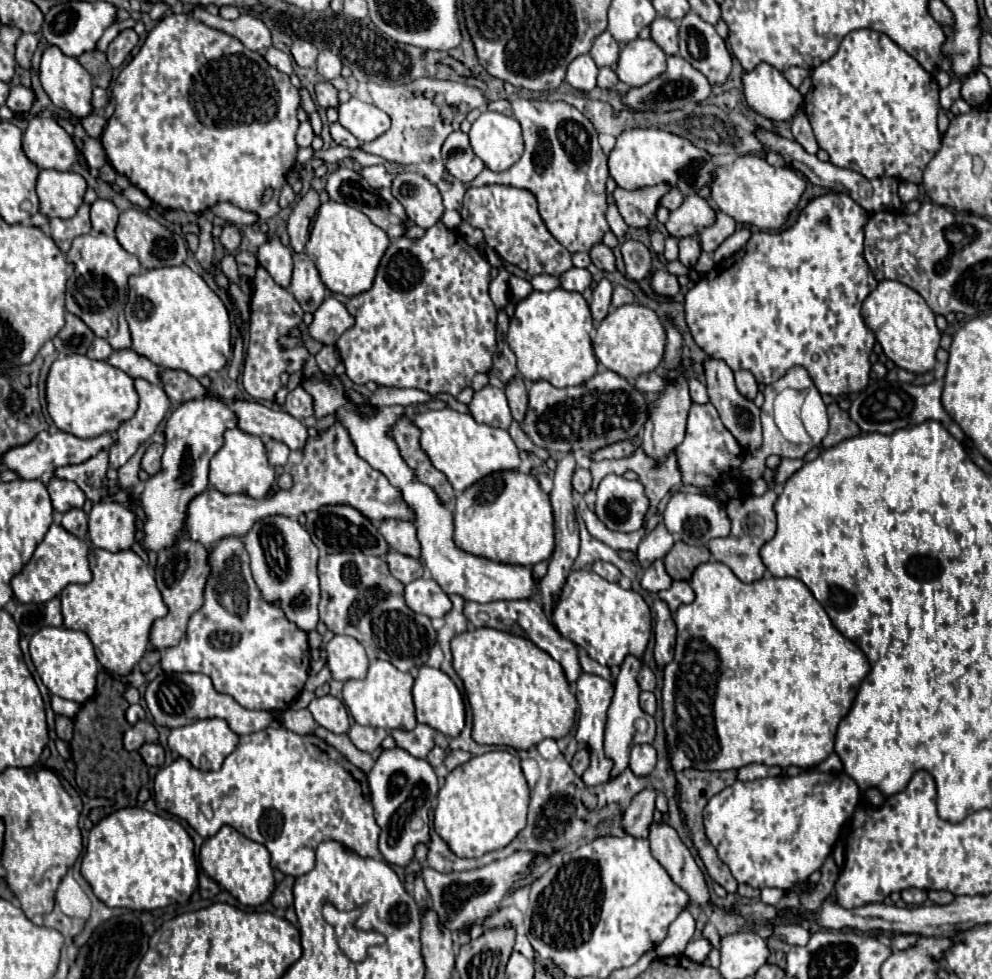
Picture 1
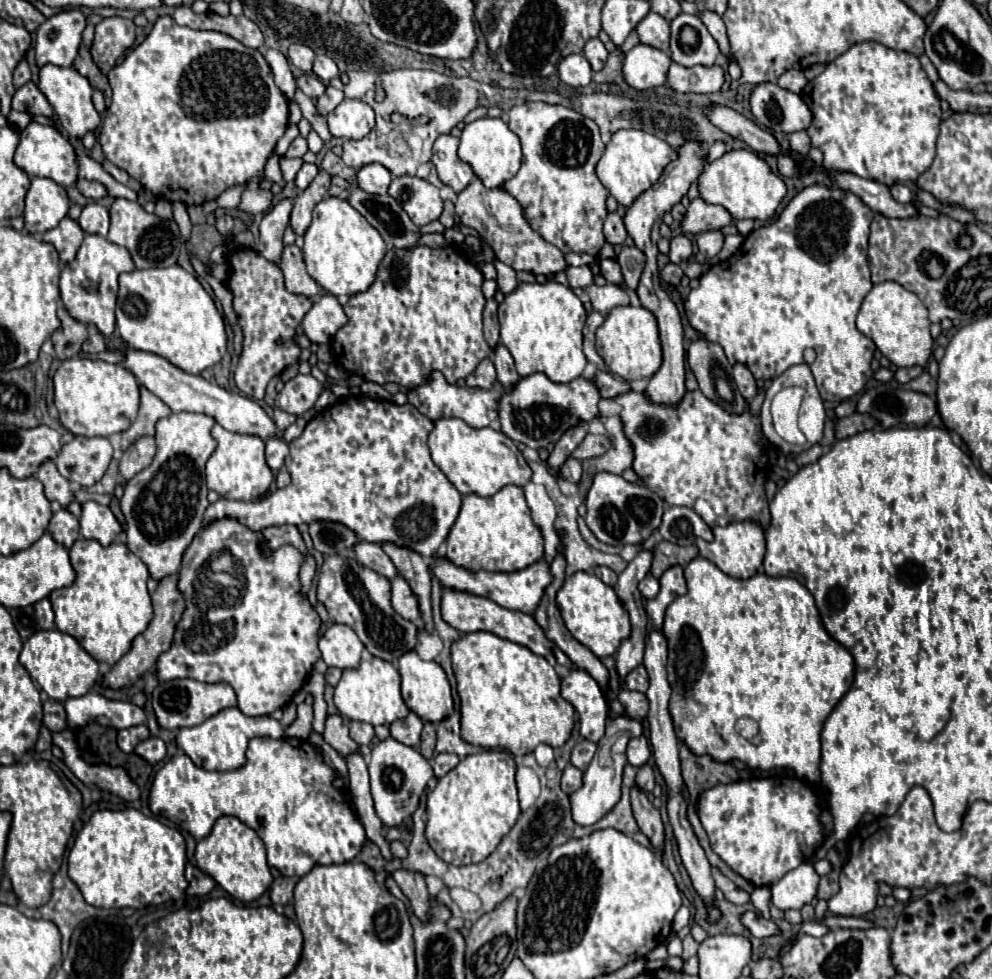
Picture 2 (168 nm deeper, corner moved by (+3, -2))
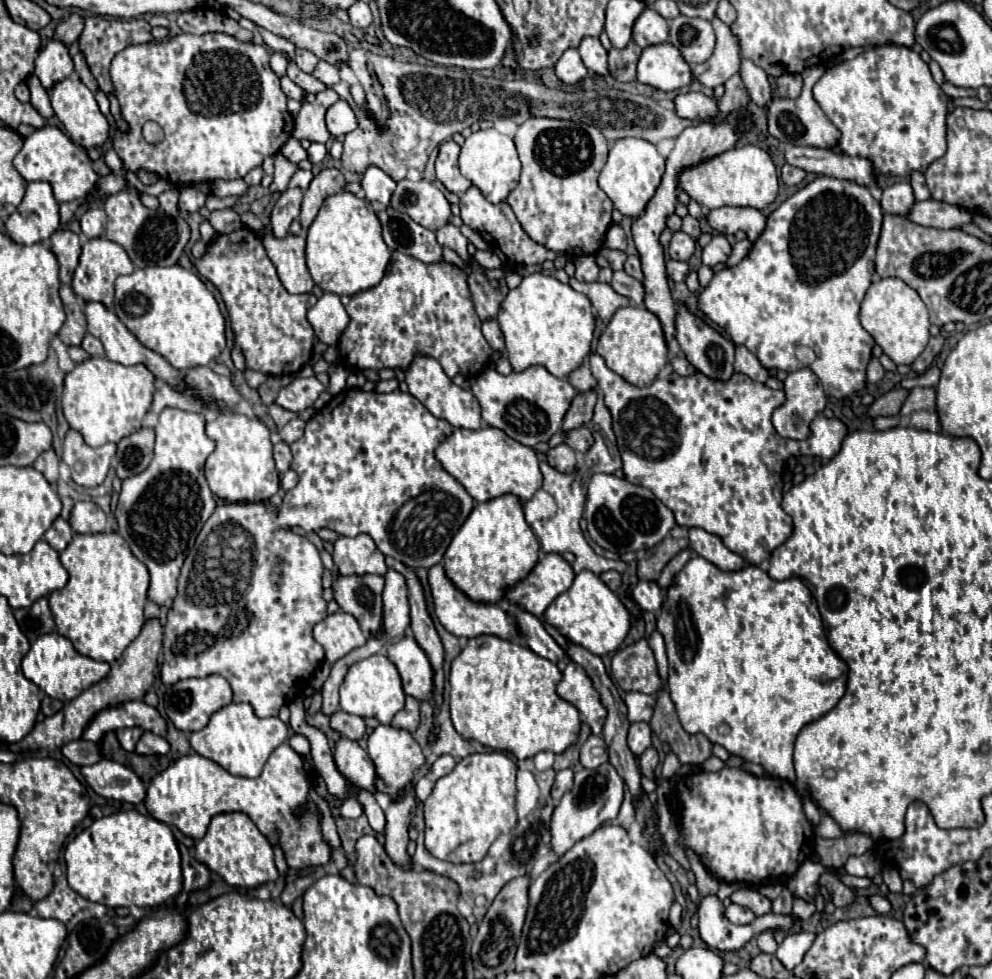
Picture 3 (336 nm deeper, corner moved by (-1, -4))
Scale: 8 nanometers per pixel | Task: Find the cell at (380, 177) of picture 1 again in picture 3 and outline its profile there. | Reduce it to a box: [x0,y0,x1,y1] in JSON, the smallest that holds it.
[361,167,395,205]

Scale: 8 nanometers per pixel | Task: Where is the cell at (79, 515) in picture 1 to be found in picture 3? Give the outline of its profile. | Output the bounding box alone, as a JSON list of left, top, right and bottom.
[45,517,75,553]

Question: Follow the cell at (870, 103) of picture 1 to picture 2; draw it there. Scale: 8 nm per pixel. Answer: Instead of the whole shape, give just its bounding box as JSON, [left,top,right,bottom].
[807,41,941,185]

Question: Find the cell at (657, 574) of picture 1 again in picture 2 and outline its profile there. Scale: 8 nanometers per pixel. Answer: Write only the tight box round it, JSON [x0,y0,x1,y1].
[639,573,659,599]

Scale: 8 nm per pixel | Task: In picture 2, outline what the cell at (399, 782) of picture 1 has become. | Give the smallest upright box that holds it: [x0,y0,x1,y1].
[369,737,433,827]

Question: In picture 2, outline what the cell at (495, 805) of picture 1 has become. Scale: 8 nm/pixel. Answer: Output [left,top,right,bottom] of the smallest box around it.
[425,751,519,865]

